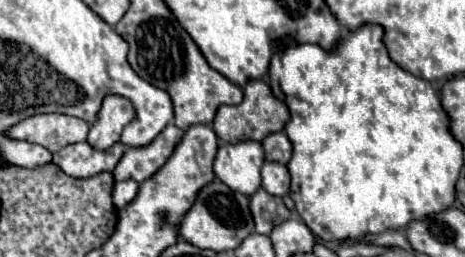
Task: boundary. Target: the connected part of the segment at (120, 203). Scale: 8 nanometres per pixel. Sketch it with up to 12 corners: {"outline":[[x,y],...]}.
{"outline":[[116,182],[113,205],[123,209],[137,195],[139,183]]}

